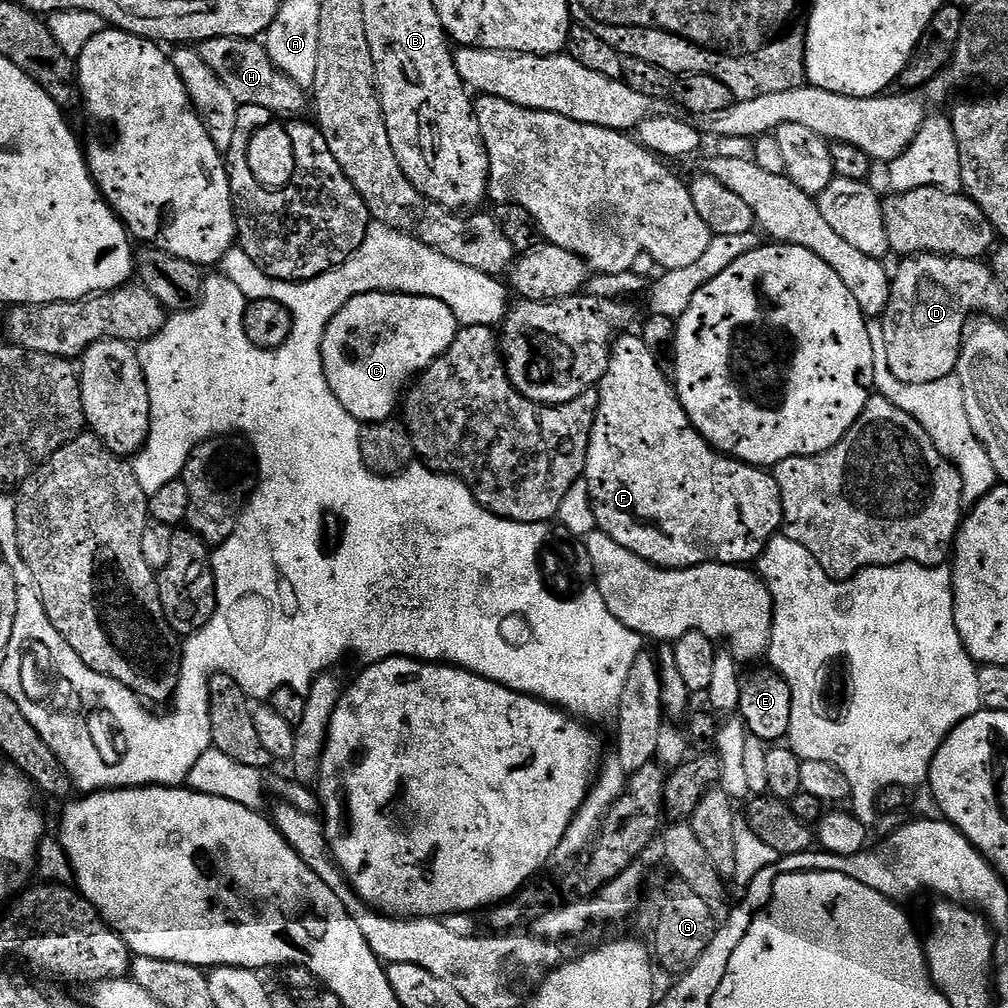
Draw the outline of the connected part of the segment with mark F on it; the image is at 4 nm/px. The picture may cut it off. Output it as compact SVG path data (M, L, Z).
M632 334L617 335L612 345L612 357L608 363L608 369L599 382L600 405L590 434L590 446L584 467L583 479L588 482L597 529L614 538L618 546L638 554L638 558L656 564L659 568L696 568L699 564L748 566L759 561L761 554L764 553L764 545L781 531L784 523L782 494L778 490L775 475L771 471L757 468L755 464L743 464L740 460L725 456L717 452L707 440L702 439L700 431L689 422L686 410L677 398L676 389L670 383L669 377L668 380L664 377L664 372L660 369L661 361L645 346L639 335L628 335Z

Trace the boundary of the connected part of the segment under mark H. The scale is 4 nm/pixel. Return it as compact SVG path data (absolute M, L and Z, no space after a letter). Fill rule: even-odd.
M210 38L198 46L202 58L216 71L218 78L234 94L237 105L253 104L262 106L272 112L276 118L296 118L305 107L309 107L310 100L305 89L299 88L290 77L282 74L274 66L270 54L265 50L259 39L246 38Z

